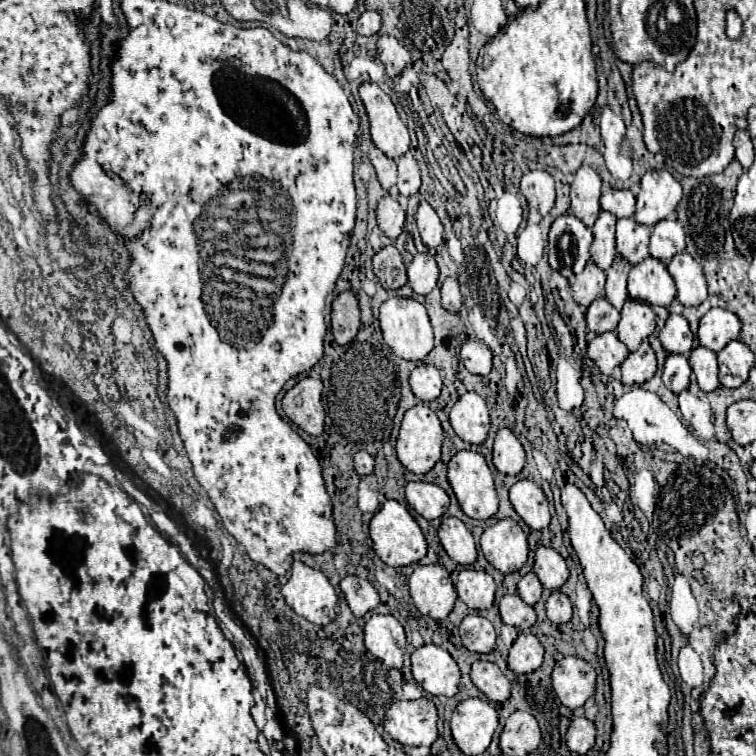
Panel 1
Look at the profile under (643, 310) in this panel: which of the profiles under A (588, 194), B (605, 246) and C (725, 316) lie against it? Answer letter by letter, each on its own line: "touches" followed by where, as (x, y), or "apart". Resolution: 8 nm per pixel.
A: apart
B: apart
C: apart

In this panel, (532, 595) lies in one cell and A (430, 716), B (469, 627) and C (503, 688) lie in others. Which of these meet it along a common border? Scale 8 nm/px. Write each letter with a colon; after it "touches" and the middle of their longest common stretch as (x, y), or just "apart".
A: apart
B: apart
C: apart

